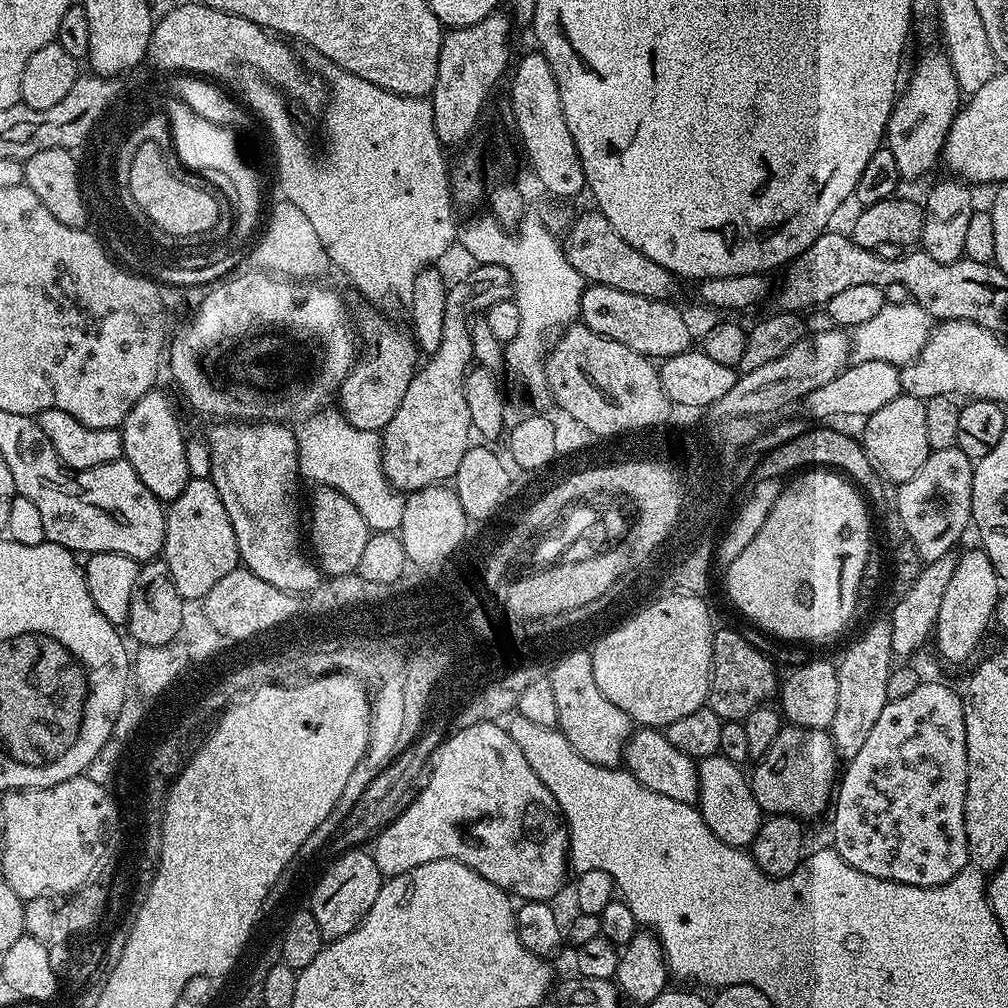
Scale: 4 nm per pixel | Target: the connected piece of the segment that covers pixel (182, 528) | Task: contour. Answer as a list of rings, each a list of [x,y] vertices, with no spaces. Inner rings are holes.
[[[189,479],[186,490],[167,505],[164,521],[166,538],[162,559],[170,570],[170,578],[185,602],[200,602],[216,582],[240,564],[234,526],[230,526],[230,514],[226,514],[226,506],[222,506],[212,479]]]

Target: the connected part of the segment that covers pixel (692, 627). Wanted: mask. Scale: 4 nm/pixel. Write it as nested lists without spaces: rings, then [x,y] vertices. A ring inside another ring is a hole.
[[[695,596],[693,599],[668,599],[664,603],[651,608],[651,611],[644,612],[637,620],[632,620],[627,627],[620,628],[620,631],[607,635],[601,640],[596,640],[591,645],[592,665],[594,666],[594,682],[598,686],[598,690],[602,690],[602,694],[606,694],[606,698],[610,698],[610,702],[614,702],[614,706],[618,706],[618,710],[626,710],[626,714],[637,725],[645,728],[655,728],[657,730],[667,729],[670,722],[678,722],[678,718],[682,718],[685,714],[694,714],[694,710],[705,707],[708,699],[708,683],[712,681],[712,637],[714,635],[714,623],[712,624],[712,616],[708,613],[708,608],[704,605],[705,601],[701,597]]]

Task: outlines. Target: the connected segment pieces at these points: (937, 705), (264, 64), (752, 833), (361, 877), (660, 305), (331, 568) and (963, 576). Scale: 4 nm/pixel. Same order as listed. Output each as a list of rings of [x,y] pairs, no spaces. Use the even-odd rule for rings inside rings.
[[[922,682],[911,694],[889,700],[866,735],[858,754],[847,761],[834,792],[831,847],[854,870],[895,884],[933,888],[969,867],[966,842],[966,722],[959,691],[948,684]]]
[[[200,2],[200,4],[180,4],[177,8],[170,9],[161,20],[159,17],[155,21],[152,29],[152,45],[148,48],[147,59],[150,64],[152,60],[154,67],[161,68],[162,71],[168,72],[167,74],[195,74],[205,78],[218,78],[216,76],[226,75],[231,68],[236,68],[239,64],[249,64],[252,70],[259,73],[269,84],[276,85],[281,93],[293,105],[296,103],[306,115],[319,117],[328,103],[330,95],[328,85],[324,83],[319,71],[307,72],[300,65],[300,60],[292,53],[291,46],[293,47],[291,43],[269,34],[246,18],[231,16],[229,12],[211,8],[207,2]]]
[[[719,754],[699,761],[696,769],[700,783],[698,807],[706,826],[710,826],[712,833],[731,848],[747,849],[754,842],[762,823],[762,813],[754,798],[749,773],[741,765],[730,762],[730,758]]]
[[[371,851],[348,852],[340,856],[320,876],[320,881],[312,888],[310,910],[318,922],[318,930],[328,940],[337,940],[362,922],[362,918],[374,906],[378,890],[383,886],[385,877],[381,876]]]
[[[588,284],[582,294],[579,319],[594,334],[614,338],[614,342],[622,342],[622,346],[630,346],[630,350],[649,358],[677,356],[693,347],[687,318],[668,300],[651,300],[642,298],[642,294],[626,294],[626,290]]]
[[[323,486],[315,491],[312,496],[312,548],[316,551],[318,567],[329,577],[351,576],[357,571],[370,535],[366,518],[362,518],[358,506],[354,506],[346,494]]]
[[[983,550],[959,553],[954,574],[946,585],[942,606],[938,610],[938,622],[934,633],[934,645],[944,660],[952,664],[964,664],[976,652],[980,639],[988,632],[988,623],[993,623],[996,603],[1002,595],[1002,581],[994,562]]]

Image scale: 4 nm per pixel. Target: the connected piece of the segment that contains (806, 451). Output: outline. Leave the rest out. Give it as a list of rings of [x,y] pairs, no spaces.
[[[836,426],[809,427],[807,432],[798,434],[798,438],[790,438],[787,447],[780,448],[776,453],[772,452],[773,456],[766,453],[756,467],[755,479],[759,481],[776,477],[784,478],[787,472],[799,473],[801,470],[831,470],[847,477],[873,505],[882,503],[886,484],[870,462],[863,443],[857,437],[855,440],[854,437],[847,436],[846,433],[832,427]]]

